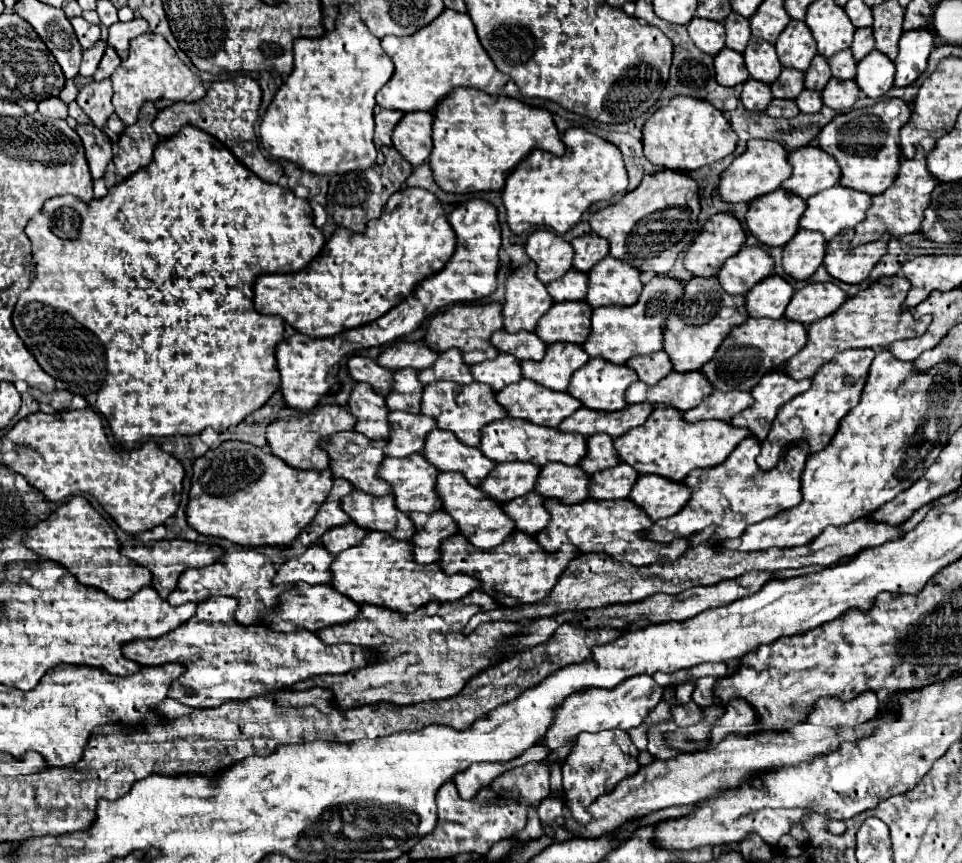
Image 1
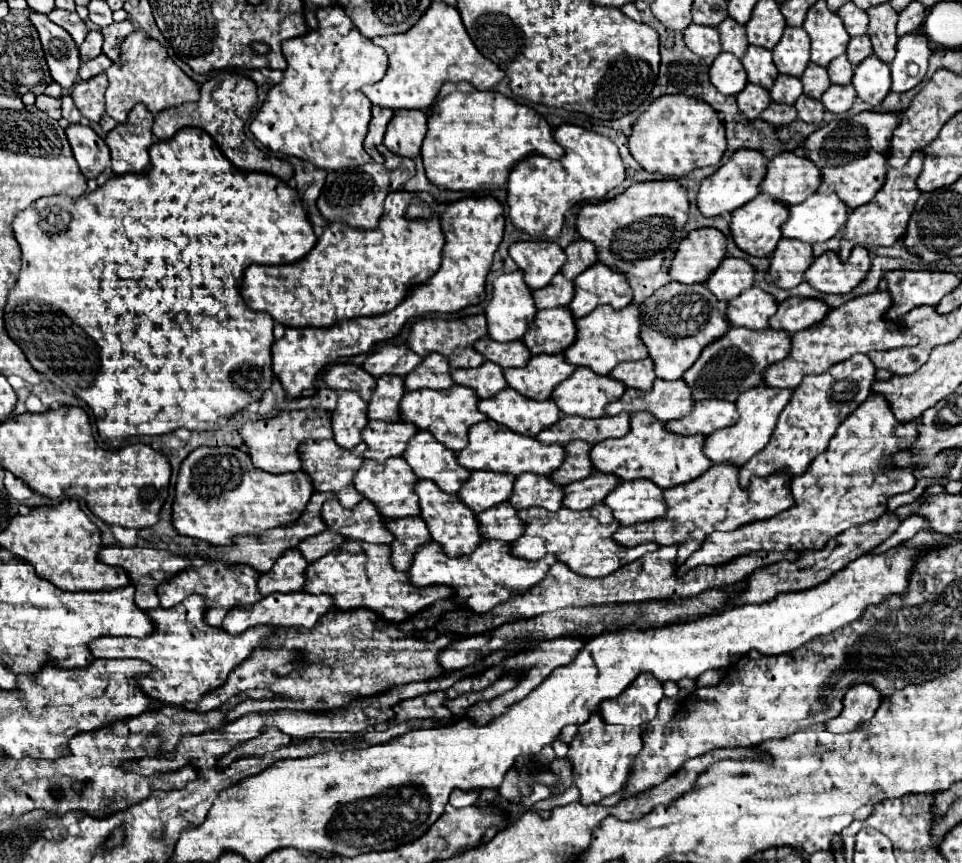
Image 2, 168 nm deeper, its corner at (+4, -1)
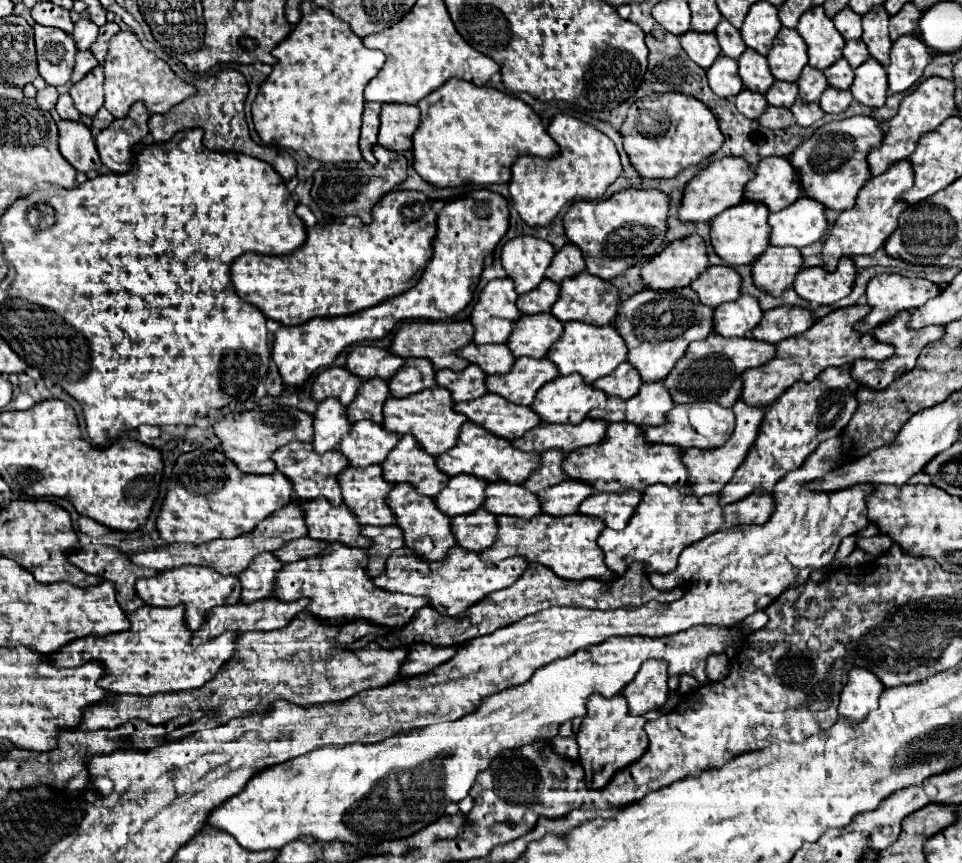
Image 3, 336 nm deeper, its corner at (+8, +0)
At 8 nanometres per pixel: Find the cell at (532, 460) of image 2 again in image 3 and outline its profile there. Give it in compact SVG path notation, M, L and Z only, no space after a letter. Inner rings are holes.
M466 422L460 428L458 444L450 452L444 452L442 456L438 456L436 464L446 476L470 474L470 476L478 476L486 482L506 480L508 484L522 484L522 480L526 480L530 476L530 472L540 464L540 456L536 452L516 450L508 440L498 438L494 434L490 436L490 432L484 430L482 426Z

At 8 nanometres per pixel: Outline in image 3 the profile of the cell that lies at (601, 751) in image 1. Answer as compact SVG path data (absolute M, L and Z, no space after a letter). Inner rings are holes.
M598 694L590 696L588 714L584 716L576 738L580 746L580 764L586 772L586 784L590 788L596 790L604 788L616 772L634 764L634 760L642 758L642 754L648 748L648 736L644 732L644 724L646 724L644 716L632 716L628 712L628 704L622 694L610 700Z

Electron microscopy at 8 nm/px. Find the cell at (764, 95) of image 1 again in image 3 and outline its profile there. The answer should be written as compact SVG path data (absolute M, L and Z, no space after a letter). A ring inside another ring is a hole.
M742 90L736 96L736 108L738 108L738 112L742 112L750 120L758 120L760 114L766 110L766 106L768 106L766 98L762 94L758 94L758 92Z

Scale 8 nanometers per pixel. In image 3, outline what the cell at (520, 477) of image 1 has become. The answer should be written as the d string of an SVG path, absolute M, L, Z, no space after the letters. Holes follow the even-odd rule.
M454 476L434 502L442 512L446 512L446 516L454 518L458 514L478 510L484 504L484 488L486 482L476 476Z

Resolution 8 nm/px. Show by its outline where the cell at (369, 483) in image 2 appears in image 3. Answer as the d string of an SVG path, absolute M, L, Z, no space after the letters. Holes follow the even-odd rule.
M378 464L374 466L366 466L366 468L346 468L336 476L340 490L342 490L342 498L344 504L354 512L354 516L358 516L358 524L362 526L390 526L394 524L394 514L390 512L390 508L386 506L386 494L390 492L390 482L382 480L382 468Z

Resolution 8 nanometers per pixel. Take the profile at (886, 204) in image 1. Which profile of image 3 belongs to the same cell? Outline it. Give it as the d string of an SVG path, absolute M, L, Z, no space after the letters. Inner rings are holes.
M902 160L902 162L898 162L898 164L892 164L884 174L870 178L870 180L860 188L860 192L858 192L858 196L856 196L854 208L852 208L852 210L840 212L840 216L836 218L836 222L834 222L834 226L832 226L830 234L828 234L828 238L824 240L824 246L822 246L822 258L824 258L824 268L826 268L828 272L830 272L830 268L828 268L828 256L832 256L832 258L842 258L842 256L872 254L872 252L876 252L878 248L884 246L886 238L898 228L898 216L900 216L900 212L906 208L904 202L900 204L898 196L900 196L902 192L906 192L906 190L912 188L912 182L914 182L912 178L914 178L914 172L912 172L910 162L908 162L908 160Z

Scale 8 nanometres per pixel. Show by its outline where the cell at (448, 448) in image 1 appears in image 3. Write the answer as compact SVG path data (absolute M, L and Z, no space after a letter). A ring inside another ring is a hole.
M404 434L398 446L386 456L382 474L386 482L408 482L418 494L430 498L434 498L448 482L448 476L438 470L436 458L426 454L408 434Z

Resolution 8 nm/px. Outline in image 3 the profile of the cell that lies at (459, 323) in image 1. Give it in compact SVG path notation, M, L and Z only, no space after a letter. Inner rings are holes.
M462 320L462 322L404 322L400 326L400 330L394 334L390 352L398 354L402 358L410 358L410 356L428 358L432 362L434 370L448 368L448 370L460 372L468 366L468 362L458 358L456 352L462 346L470 344L472 336L474 336L474 326L468 320Z

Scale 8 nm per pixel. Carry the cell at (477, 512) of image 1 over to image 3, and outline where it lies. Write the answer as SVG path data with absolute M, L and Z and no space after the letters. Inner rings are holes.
M396 484L386 496L386 504L396 516L394 524L404 534L404 546L416 552L416 556L422 556L422 560L442 560L448 548L456 544L450 530L450 518L436 508L432 498L420 496L414 488L410 488L410 484Z

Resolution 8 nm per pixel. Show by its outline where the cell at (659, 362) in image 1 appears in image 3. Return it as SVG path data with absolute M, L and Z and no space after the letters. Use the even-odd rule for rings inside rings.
M622 362L612 374L598 378L592 382L592 388L602 390L606 396L618 396L622 400L628 400L638 394L640 388L640 376L634 368L630 368L628 362Z

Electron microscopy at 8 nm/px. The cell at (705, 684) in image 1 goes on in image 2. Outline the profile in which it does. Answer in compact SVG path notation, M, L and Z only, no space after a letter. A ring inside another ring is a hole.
M710 671L710 673L702 673L702 677L698 677L696 679L696 687L714 687L714 685L718 685L718 681L720 681L722 677L720 677L720 673L718 671Z

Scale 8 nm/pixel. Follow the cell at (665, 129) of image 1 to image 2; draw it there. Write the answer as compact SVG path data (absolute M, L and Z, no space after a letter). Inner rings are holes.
M662 95L642 113L628 139L632 157L646 169L666 177L682 177L698 167L720 165L726 151L724 125L708 103L686 95Z

